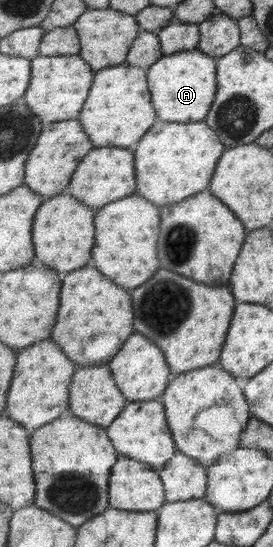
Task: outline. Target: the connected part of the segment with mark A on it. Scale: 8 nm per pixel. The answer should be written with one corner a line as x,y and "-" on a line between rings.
198,49
162,56
148,68
149,86
159,119
166,122
202,122
216,99
217,60

